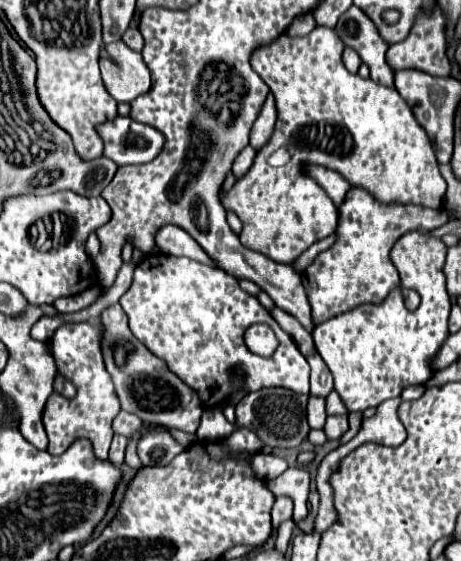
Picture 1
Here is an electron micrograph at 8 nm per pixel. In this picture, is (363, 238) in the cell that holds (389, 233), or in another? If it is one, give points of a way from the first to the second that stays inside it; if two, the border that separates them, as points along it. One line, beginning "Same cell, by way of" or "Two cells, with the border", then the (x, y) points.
Same cell, by way of (384, 236)

